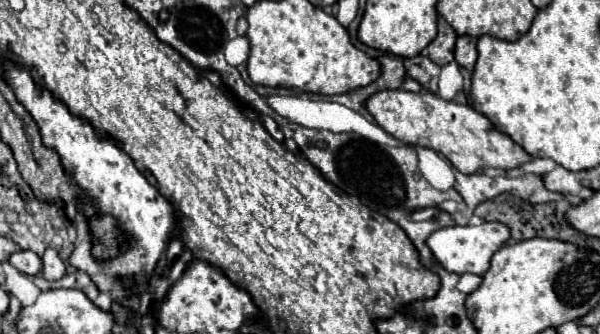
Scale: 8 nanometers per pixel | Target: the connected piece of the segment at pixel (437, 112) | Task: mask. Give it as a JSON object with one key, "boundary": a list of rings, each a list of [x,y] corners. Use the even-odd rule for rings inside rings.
{"boundary":[[[381,90],[367,98],[365,108],[375,118],[375,122],[393,138],[401,140],[407,146],[421,146],[441,152],[463,174],[473,174],[481,168],[509,170],[531,160],[531,156],[521,146],[517,146],[507,134],[499,132],[487,116],[473,110],[471,106],[443,100],[441,96],[431,94],[427,90]]]}

